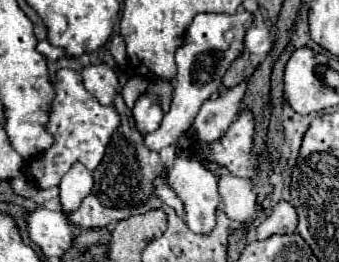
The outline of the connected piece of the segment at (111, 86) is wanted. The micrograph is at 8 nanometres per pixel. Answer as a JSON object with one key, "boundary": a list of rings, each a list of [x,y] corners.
{"boundary":[[[105,63],[99,65],[89,65],[81,71],[85,89],[101,103],[101,105],[113,105],[113,99],[119,91],[119,81],[117,73],[107,67]]]}

